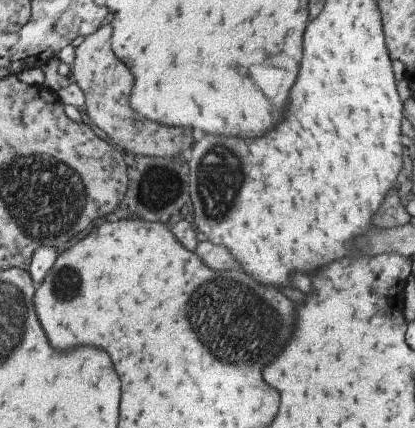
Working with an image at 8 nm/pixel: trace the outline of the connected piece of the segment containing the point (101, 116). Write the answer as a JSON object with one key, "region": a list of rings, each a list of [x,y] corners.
{"region":[[[105,23],[96,32],[84,37],[75,48],[72,65],[74,81],[82,90],[83,108],[88,119],[124,152],[146,156],[172,156],[190,146],[190,130],[168,128],[156,122],[148,122],[130,108],[128,90],[132,90],[132,74],[114,58],[110,50],[110,23]]]}

